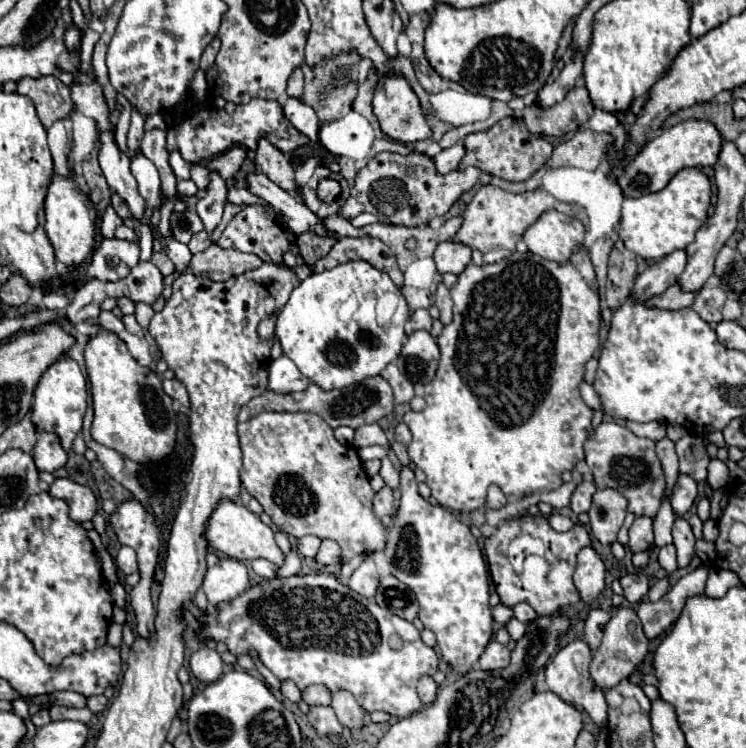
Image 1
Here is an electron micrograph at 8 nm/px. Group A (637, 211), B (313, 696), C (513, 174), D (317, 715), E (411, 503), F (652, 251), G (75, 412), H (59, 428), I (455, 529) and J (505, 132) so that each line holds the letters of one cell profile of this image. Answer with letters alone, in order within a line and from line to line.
A F
B
C J
D
E I
G H

